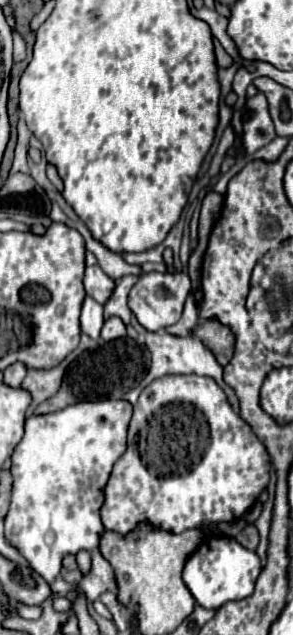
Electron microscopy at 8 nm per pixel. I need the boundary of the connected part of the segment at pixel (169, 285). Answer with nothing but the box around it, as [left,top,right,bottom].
[128,271,192,331]

